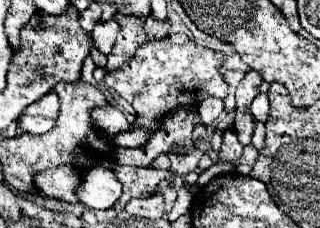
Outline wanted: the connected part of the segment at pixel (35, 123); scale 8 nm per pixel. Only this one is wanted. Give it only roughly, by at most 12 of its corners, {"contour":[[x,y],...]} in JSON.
{"contour":[[19,116],[23,132],[45,134],[55,128],[51,118]]}

